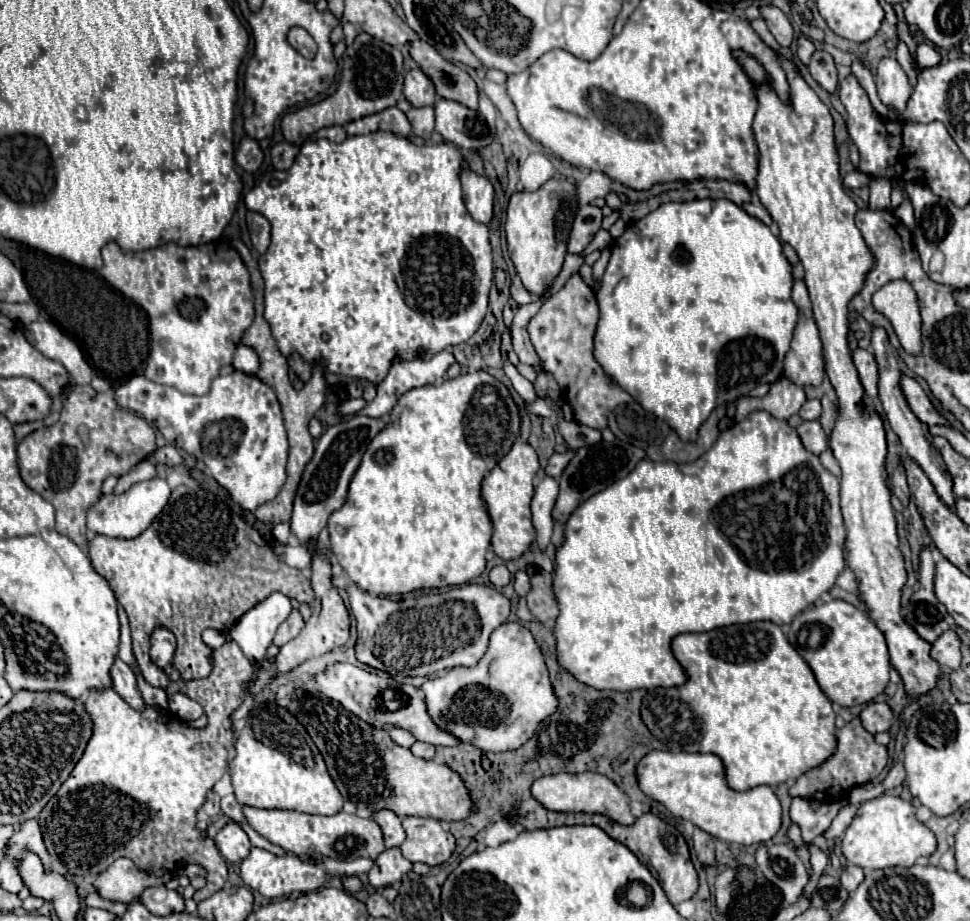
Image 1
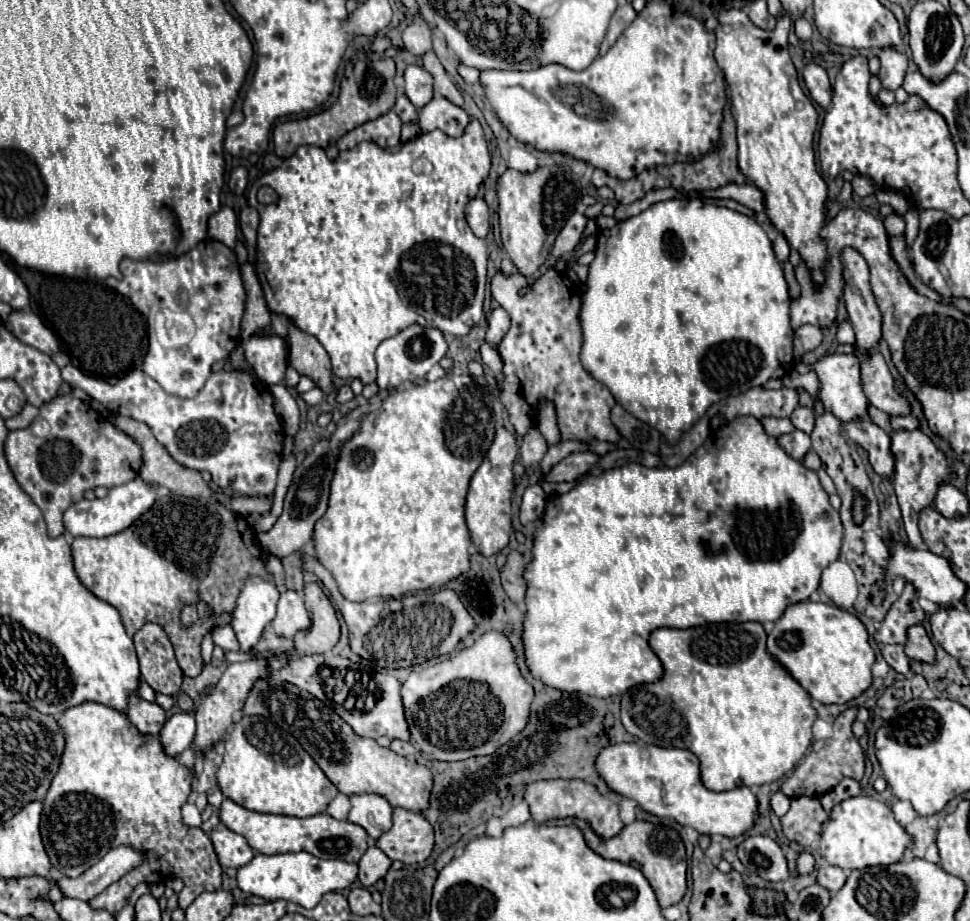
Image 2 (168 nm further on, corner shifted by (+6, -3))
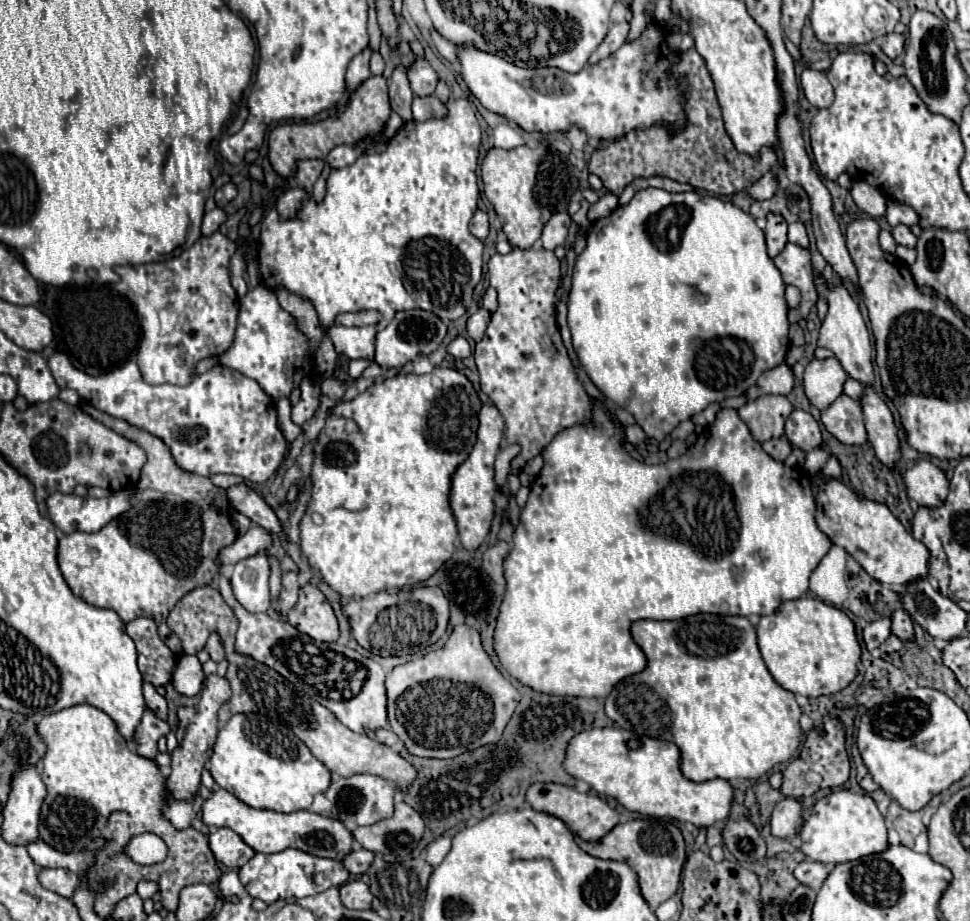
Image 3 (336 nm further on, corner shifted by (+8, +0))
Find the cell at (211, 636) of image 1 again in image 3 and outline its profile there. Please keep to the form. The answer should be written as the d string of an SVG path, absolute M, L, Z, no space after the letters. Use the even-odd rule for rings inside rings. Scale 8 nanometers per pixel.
M182 656L178 658L172 684L184 696L196 696L202 690L204 672L198 656Z

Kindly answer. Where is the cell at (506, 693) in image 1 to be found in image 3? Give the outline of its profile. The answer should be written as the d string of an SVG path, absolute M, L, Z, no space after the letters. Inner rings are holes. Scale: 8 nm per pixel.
M456 626L444 648L420 660L396 666L386 678L386 692L390 728L400 736L410 754L424 758L456 758L480 746L496 744L520 702L520 692L498 672L482 646L480 634L470 630L470 626Z

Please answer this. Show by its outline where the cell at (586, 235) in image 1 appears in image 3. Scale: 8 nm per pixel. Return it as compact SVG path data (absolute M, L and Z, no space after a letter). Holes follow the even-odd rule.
M568 212L554 214L554 218L550 218L550 222L544 226L544 232L542 232L544 248L554 250L558 246L564 246L570 224L572 224L572 218L570 218Z

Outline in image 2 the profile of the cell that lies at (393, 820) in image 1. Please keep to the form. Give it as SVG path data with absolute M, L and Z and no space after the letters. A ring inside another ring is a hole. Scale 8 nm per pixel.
M374 793L352 795L350 805L352 809L348 813L348 821L364 827L370 839L376 841L384 831L392 827L392 807L388 805L386 797L380 797Z

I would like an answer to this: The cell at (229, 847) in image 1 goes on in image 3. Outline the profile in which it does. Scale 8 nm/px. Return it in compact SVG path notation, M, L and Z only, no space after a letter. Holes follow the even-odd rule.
M218 828L208 836L210 850L214 852L216 860L228 868L244 866L256 852L230 828Z

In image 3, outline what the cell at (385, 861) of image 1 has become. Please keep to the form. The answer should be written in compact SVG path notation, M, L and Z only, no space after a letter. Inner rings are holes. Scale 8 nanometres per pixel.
M358 850L358 852L348 854L342 862L344 862L344 866L348 868L350 874L362 876L370 868L370 864L374 862L374 852L370 852L370 850Z

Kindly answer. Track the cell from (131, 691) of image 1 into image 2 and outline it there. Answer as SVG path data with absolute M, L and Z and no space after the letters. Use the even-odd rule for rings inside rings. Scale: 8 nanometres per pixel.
M140 697L130 699L126 715L142 735L158 735L166 723L166 711L158 703L148 703Z

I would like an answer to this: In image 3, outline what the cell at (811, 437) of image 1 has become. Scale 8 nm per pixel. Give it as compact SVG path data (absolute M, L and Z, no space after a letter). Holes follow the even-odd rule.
M776 438L776 440L768 440L762 444L764 450L774 458L774 460L780 460L784 462L788 458L788 454L792 452L792 444L786 440L786 438Z

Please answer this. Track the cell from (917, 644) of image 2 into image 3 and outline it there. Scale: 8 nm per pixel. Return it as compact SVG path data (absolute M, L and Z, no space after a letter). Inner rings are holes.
M896 610L892 614L892 634L896 634L902 642L914 640L914 622L906 610Z

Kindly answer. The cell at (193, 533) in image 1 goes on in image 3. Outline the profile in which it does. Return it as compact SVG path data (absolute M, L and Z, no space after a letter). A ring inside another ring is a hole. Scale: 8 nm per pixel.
M160 498L160 500L134 500L132 508L114 518L102 530L86 534L72 532L60 538L58 544L58 564L70 586L70 590L88 604L98 608L114 610L122 622L136 620L140 616L152 618L158 624L158 632L162 642L176 654L184 656L184 648L180 638L170 632L166 618L174 604L186 594L186 590L202 588L212 584L212 580L220 572L218 554L226 546L236 540L236 528L232 526L230 514L220 512L218 508L210 508L200 502L184 502L176 498Z

